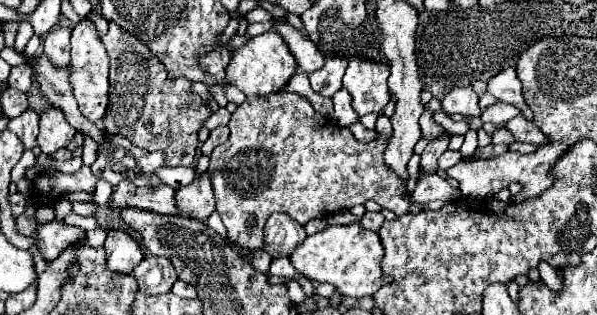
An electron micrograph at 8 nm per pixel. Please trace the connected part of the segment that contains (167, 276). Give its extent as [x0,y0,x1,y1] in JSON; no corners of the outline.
[133,256,177,294]

